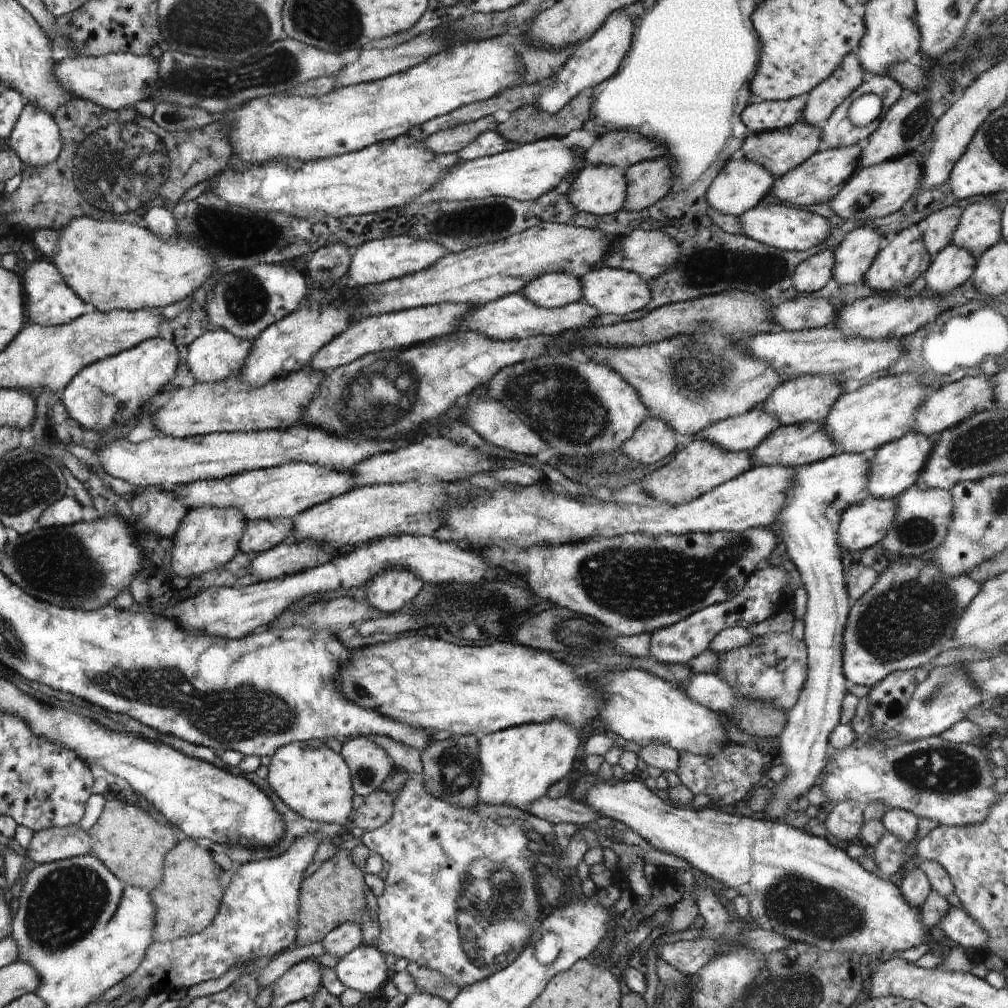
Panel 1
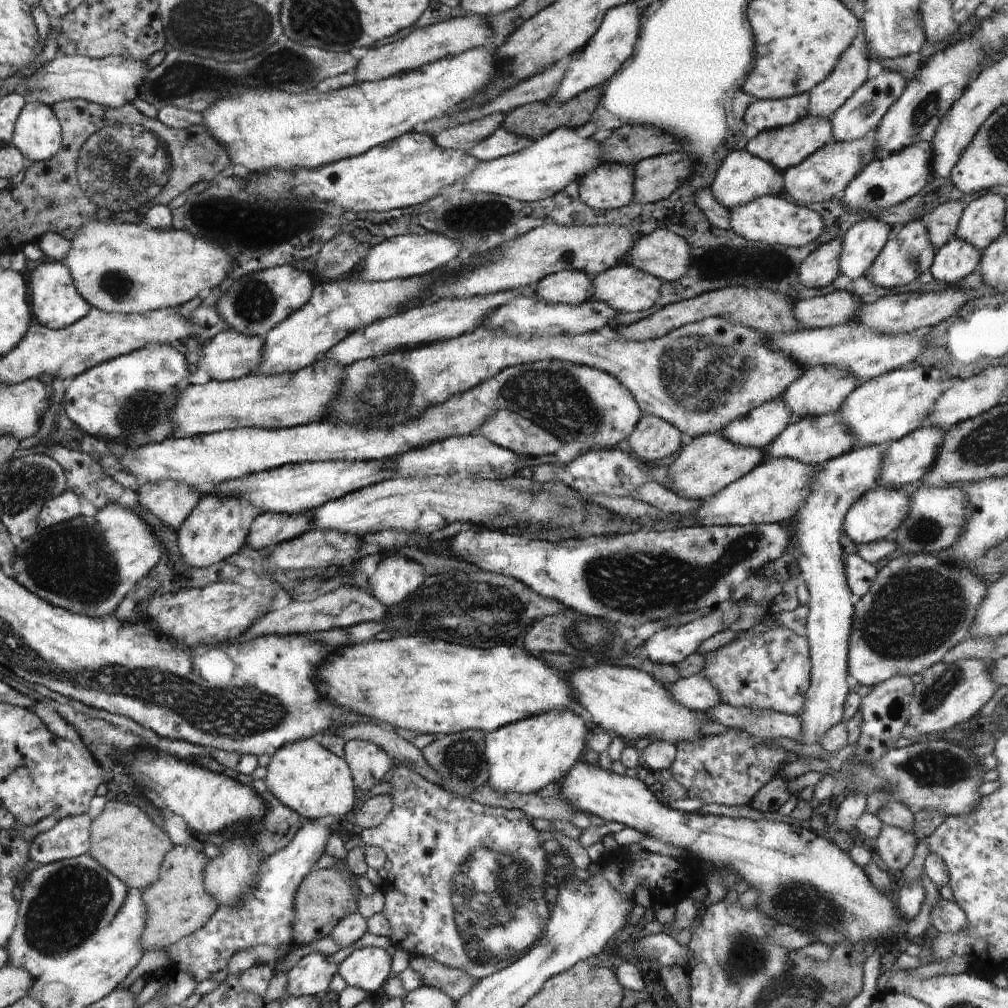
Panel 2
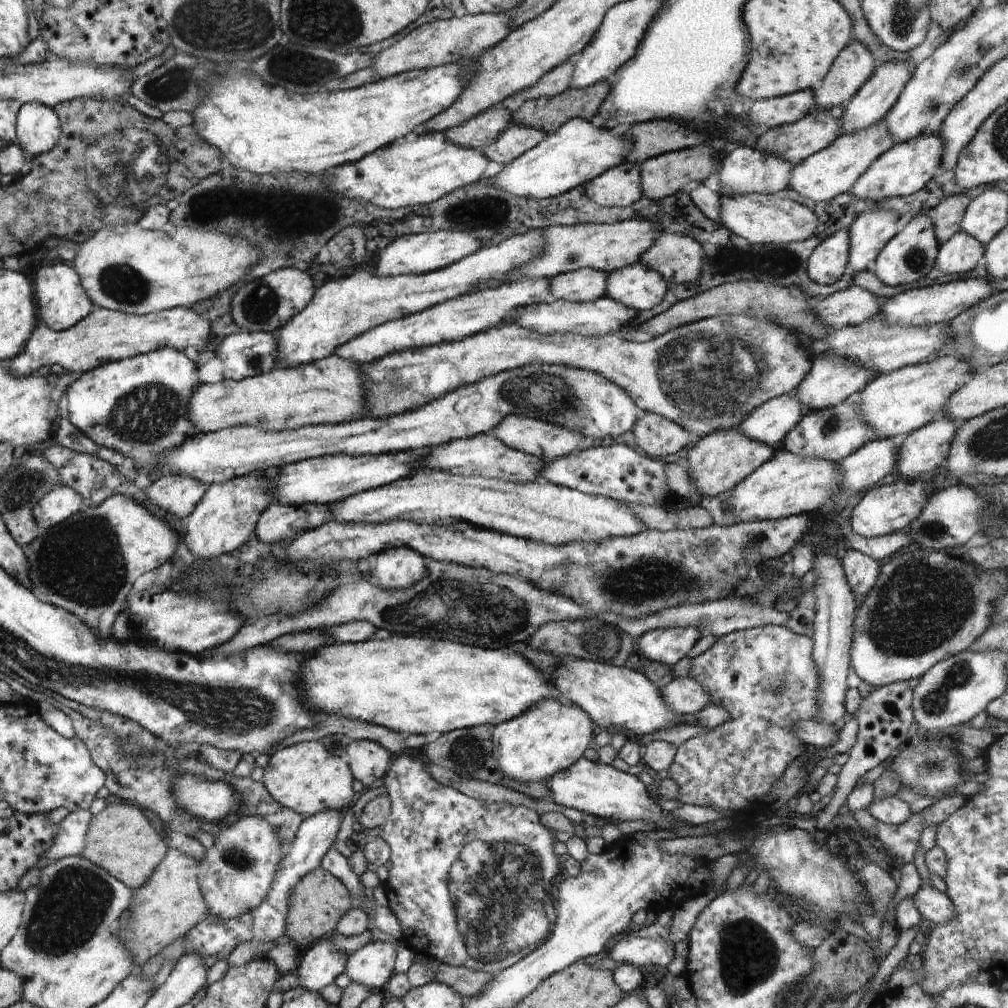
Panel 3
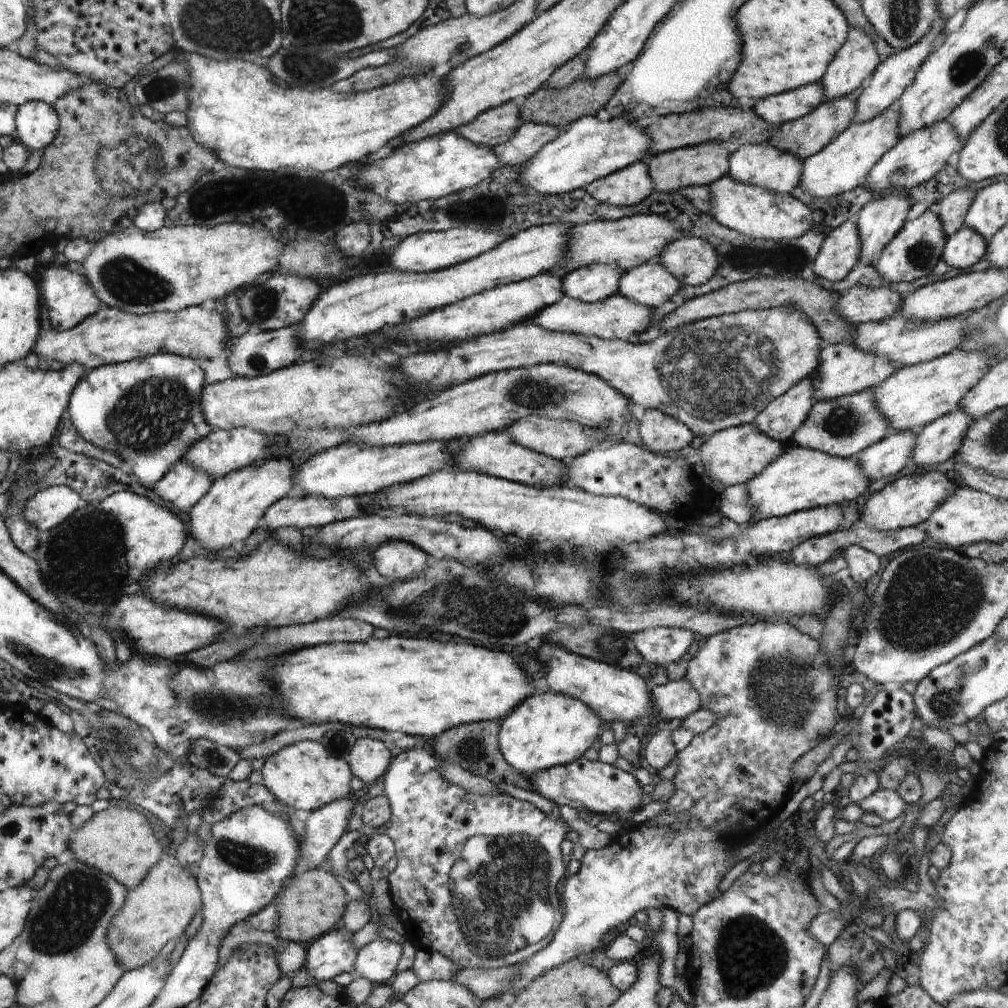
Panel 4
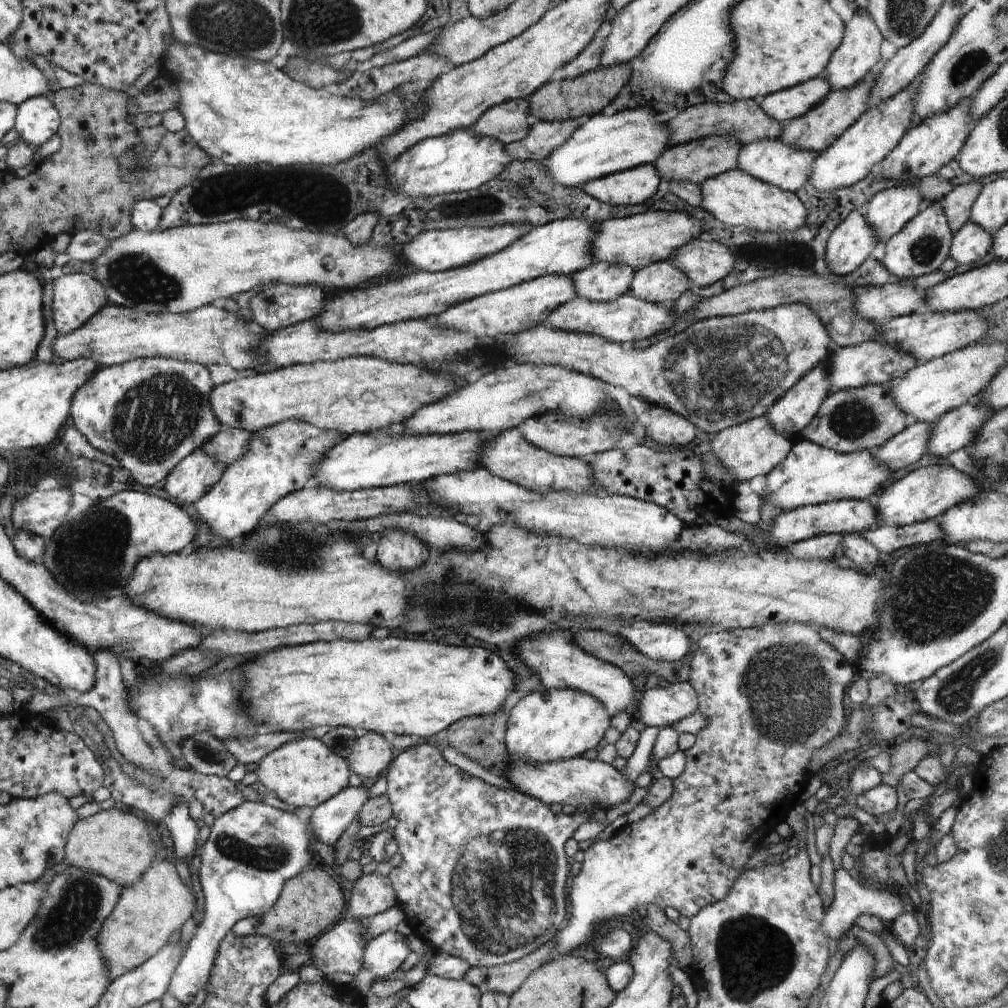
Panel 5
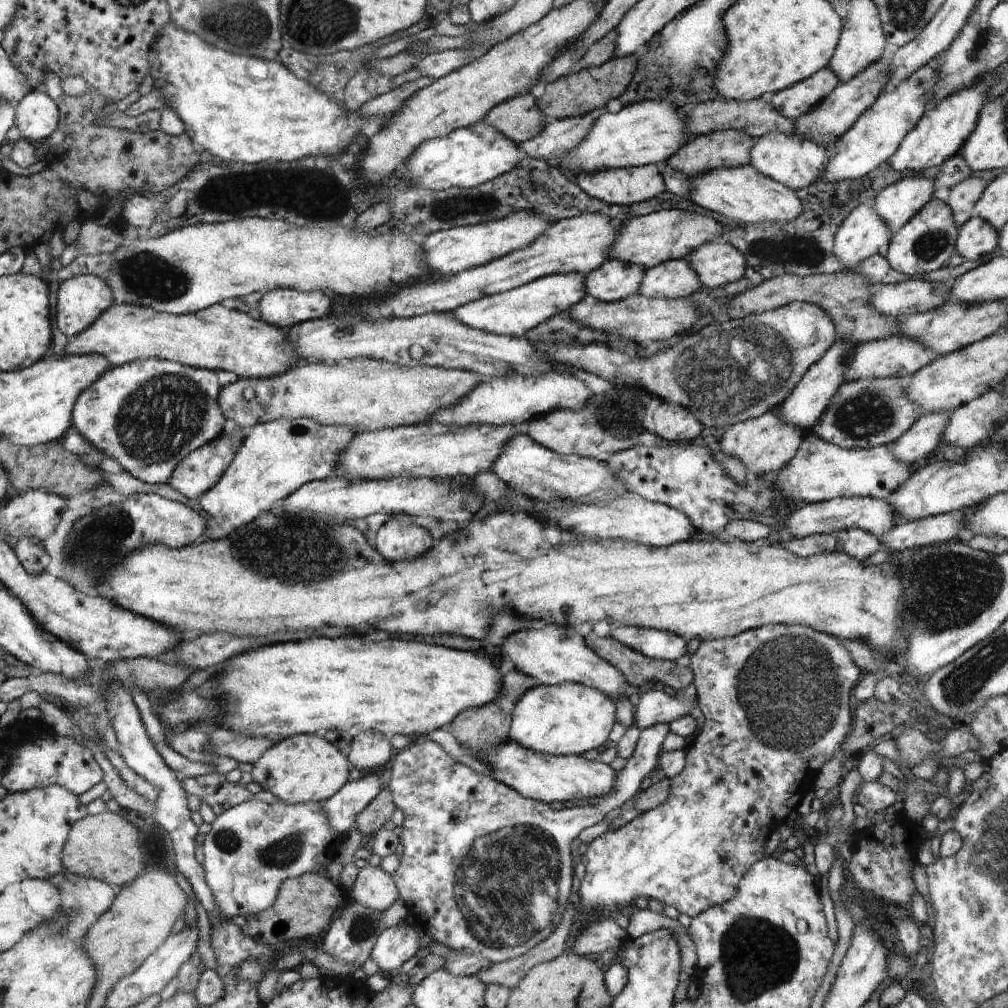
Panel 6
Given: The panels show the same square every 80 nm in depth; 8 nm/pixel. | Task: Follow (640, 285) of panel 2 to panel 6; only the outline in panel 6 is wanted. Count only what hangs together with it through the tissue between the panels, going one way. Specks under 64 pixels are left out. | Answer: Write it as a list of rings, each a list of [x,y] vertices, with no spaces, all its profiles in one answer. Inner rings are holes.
[[[687,258],[663,262],[646,270],[639,292],[651,299],[688,299],[702,286]]]

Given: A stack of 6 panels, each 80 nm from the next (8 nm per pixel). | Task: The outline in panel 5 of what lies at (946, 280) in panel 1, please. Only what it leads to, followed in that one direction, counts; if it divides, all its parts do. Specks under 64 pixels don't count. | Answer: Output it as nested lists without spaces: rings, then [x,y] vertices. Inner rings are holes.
[[[968,221],[957,233],[953,233],[949,256],[957,264],[972,264],[988,254],[992,243],[993,235],[974,221]]]

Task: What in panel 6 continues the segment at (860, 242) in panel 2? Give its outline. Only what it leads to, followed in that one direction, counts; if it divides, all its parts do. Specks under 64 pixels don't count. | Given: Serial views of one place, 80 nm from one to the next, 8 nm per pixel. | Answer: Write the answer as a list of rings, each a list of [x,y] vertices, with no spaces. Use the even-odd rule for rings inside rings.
[[[905,174],[883,188],[872,204],[875,212],[895,233],[933,199],[932,194],[934,179],[920,174]]]

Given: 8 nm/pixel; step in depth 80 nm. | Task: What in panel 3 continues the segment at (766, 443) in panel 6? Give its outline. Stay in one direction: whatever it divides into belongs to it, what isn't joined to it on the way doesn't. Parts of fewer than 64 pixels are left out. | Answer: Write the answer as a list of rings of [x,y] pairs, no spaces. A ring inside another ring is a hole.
[[[740,429],[714,431],[694,440],[694,443],[687,458],[681,463],[703,497],[722,496],[722,492],[733,489],[759,466],[768,462],[778,450],[766,443],[748,438]]]

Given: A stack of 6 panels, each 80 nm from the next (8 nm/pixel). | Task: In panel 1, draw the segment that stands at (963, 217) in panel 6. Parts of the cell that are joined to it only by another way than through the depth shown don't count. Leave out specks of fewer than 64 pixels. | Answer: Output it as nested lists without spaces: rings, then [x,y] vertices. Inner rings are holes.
[[[950,205],[929,214],[918,224],[931,260],[953,242],[962,211],[958,205]]]

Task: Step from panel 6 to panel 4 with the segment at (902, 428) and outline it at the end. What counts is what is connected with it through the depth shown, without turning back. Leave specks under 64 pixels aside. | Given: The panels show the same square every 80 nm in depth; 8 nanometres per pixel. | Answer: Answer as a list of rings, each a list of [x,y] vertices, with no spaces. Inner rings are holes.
[[[864,389],[835,398],[833,401],[817,399],[807,419],[796,429],[788,444],[814,449],[835,457],[856,458],[861,450],[896,432],[897,430],[880,413],[879,406],[875,405],[875,394],[871,389]]]

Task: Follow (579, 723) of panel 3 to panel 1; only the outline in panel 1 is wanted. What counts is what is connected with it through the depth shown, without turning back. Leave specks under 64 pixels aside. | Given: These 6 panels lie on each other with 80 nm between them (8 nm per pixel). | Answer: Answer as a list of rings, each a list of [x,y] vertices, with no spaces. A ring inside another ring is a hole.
[[[551,718],[550,720],[537,723],[528,723],[520,726],[510,727],[504,730],[499,730],[493,732],[492,734],[487,734],[479,740],[479,759],[481,762],[481,767],[483,770],[483,775],[480,777],[479,787],[478,787],[478,803],[482,804],[504,804],[510,807],[518,807],[524,811],[527,811],[527,806],[538,800],[538,798],[543,797],[548,794],[550,786],[555,782],[558,782],[561,778],[564,778],[568,774],[573,774],[572,764],[574,764],[574,758],[576,758],[576,752],[578,752],[578,746],[580,746],[580,736],[581,731],[576,727],[573,727],[571,724],[568,724],[566,721],[563,721],[559,718]]]

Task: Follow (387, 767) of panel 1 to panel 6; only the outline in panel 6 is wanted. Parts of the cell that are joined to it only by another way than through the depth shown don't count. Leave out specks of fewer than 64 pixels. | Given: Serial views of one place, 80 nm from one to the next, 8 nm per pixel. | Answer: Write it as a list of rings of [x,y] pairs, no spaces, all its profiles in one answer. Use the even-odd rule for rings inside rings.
[[[359,732],[350,743],[349,764],[358,770],[374,773],[394,756],[394,748],[381,732]]]

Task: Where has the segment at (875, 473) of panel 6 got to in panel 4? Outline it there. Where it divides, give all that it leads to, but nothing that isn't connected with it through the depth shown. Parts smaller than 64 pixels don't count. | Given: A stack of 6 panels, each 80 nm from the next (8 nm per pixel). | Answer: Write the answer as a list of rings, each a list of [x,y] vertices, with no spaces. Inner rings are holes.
[[[789,445],[774,462],[747,482],[752,512],[781,517],[814,507],[856,502],[868,490],[871,480],[855,457],[835,457],[803,446]]]

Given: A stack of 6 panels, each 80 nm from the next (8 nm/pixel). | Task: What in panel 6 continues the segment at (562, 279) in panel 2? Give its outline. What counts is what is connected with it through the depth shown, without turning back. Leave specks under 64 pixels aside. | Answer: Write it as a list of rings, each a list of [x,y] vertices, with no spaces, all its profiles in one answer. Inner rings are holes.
[[[608,259],[585,276],[587,294],[602,302],[618,302],[640,294],[646,270],[620,259]]]

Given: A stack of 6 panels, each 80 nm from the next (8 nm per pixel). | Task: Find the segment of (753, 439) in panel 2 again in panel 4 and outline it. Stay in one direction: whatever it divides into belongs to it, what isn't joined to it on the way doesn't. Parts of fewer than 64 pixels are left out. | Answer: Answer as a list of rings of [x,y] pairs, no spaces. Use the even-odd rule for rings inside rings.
[[[810,377],[802,379],[782,396],[774,398],[752,423],[773,439],[790,443],[818,398],[814,390]]]

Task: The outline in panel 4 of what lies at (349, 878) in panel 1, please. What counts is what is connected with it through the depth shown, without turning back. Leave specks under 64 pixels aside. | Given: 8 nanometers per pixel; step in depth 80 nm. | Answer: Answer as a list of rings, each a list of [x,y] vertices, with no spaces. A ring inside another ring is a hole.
[[[326,867],[306,868],[286,882],[278,898],[278,920],[273,932],[281,943],[306,944],[339,927],[349,900],[344,888]]]

